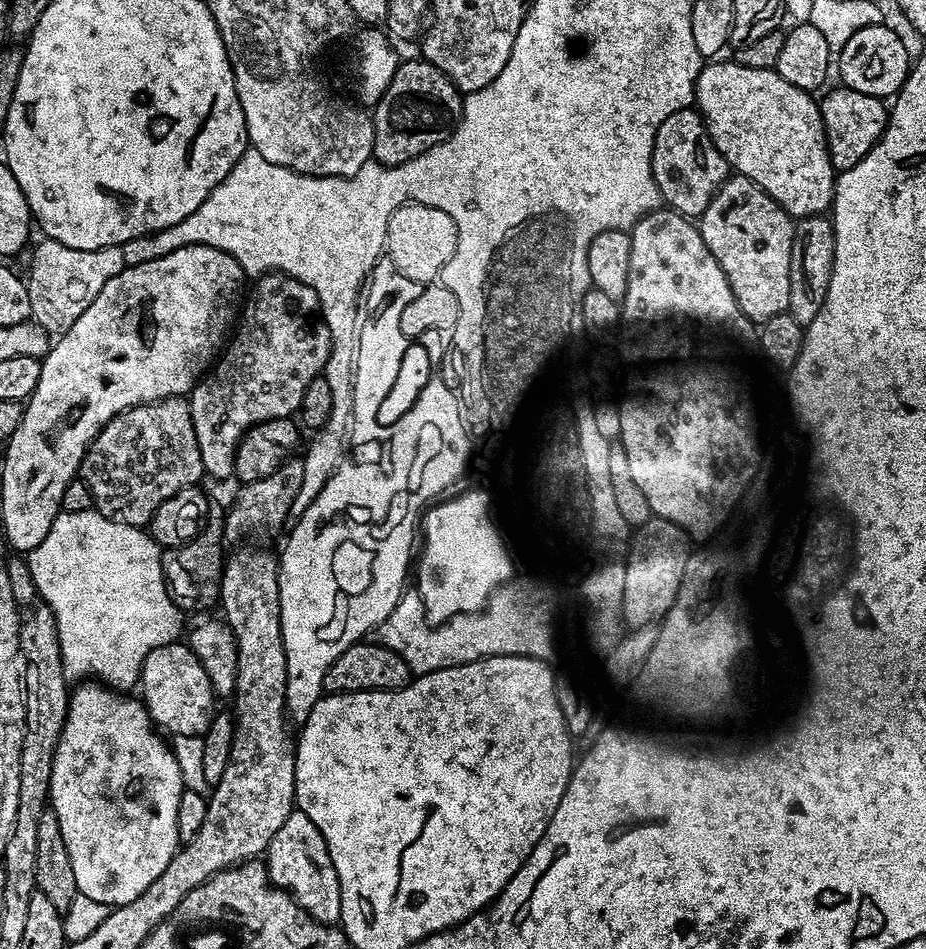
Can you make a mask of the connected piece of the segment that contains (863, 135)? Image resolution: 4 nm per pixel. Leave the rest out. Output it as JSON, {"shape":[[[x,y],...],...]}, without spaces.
{"shape":[[[843,86],[835,87],[829,87],[823,93],[824,100],[822,96],[819,106],[830,162],[837,173],[841,173],[850,170],[850,166],[858,166],[858,162],[862,162],[862,158],[866,158],[866,154],[870,154],[872,147],[880,141],[880,136],[888,125],[890,108],[881,97],[858,94],[858,90],[850,90]]]}

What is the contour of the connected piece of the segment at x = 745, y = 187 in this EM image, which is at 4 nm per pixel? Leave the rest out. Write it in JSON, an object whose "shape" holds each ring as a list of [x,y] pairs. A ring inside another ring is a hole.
{"shape":[[[732,174],[698,217],[698,227],[710,254],[714,254],[722,266],[738,306],[749,320],[762,326],[774,318],[774,314],[787,312],[792,239],[796,229],[793,217],[783,206],[774,202],[774,198],[750,178]]]}

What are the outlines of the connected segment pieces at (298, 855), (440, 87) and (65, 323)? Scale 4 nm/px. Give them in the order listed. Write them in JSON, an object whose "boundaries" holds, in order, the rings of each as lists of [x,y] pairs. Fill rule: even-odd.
{"boundaries":[[[[294,810],[282,822],[278,834],[268,843],[266,853],[266,871],[268,879],[279,891],[289,895],[296,905],[312,917],[317,924],[335,925],[340,919],[342,898],[338,886],[338,874],[318,826],[306,818],[306,814]]],[[[405,59],[398,66],[396,76],[390,82],[390,86],[386,86],[386,94],[374,105],[374,111],[371,113],[372,125],[376,127],[376,141],[372,147],[375,163],[386,164],[389,168],[393,168],[430,150],[455,130],[463,109],[464,96],[449,76],[442,74],[442,70],[438,70],[429,60]]],[[[41,239],[41,244],[36,249],[33,247],[32,265],[26,271],[26,283],[30,290],[30,306],[32,307],[32,319],[41,324],[49,334],[63,334],[82,318],[86,306],[102,294],[102,286],[110,282],[126,266],[122,258],[122,250],[119,246],[114,248],[99,248],[98,250],[74,250],[74,246],[62,246],[62,242]]]]}

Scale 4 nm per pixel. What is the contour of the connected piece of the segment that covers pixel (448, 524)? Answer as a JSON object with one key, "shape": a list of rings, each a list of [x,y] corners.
{"shape":[[[464,492],[461,496],[456,496],[453,500],[448,500],[449,498],[444,498],[439,501],[435,506],[429,507],[431,515],[428,517],[428,538],[429,542],[425,546],[421,547],[418,552],[418,561],[424,566],[425,572],[421,573],[421,584],[423,585],[424,601],[428,602],[429,609],[434,612],[436,618],[442,618],[446,615],[451,615],[451,612],[459,611],[460,608],[465,608],[468,612],[478,612],[484,607],[488,602],[489,596],[496,591],[497,588],[501,587],[505,583],[504,580],[508,575],[513,575],[514,564],[510,559],[510,549],[506,543],[505,537],[502,535],[500,537],[500,532],[498,529],[492,525],[492,516],[488,513],[488,496],[484,492]]]}

